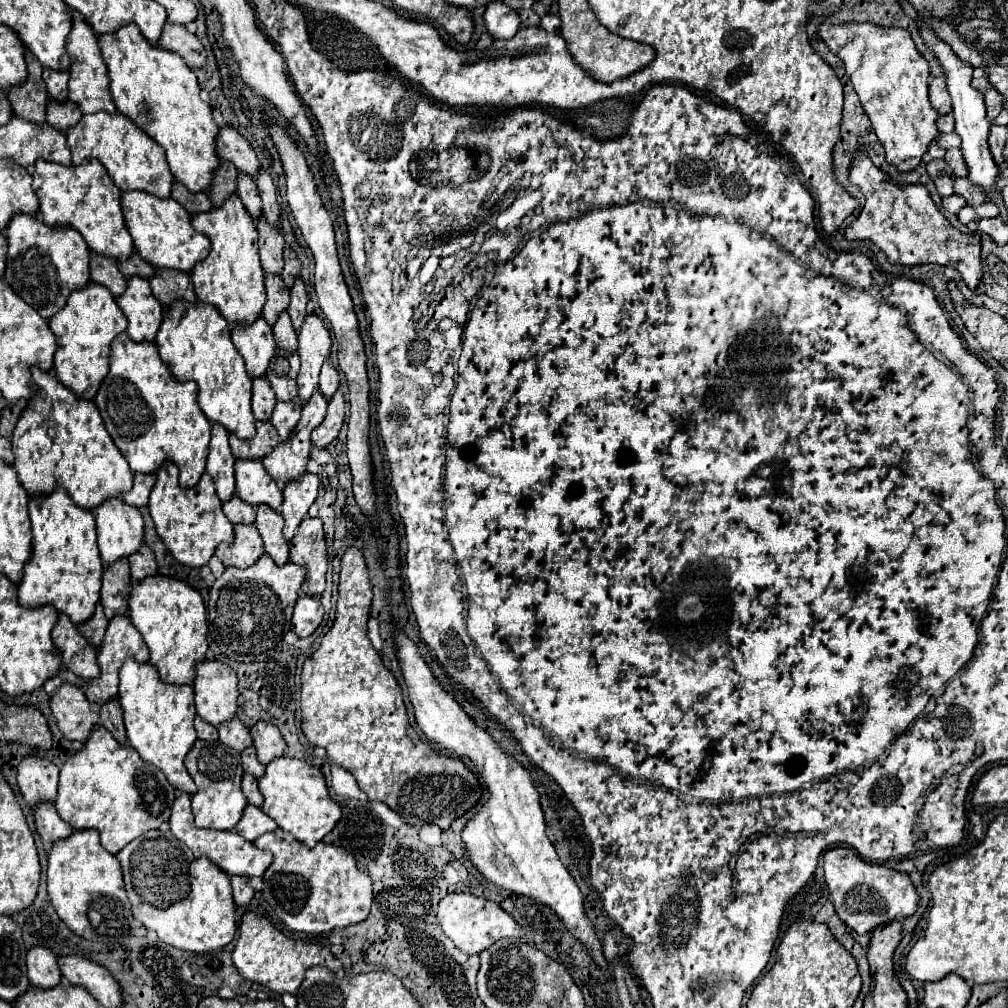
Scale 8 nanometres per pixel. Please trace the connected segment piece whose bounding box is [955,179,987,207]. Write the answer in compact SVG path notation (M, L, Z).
M957 179L957 181L955 181L955 193L961 195L961 197L967 201L967 205L973 205L973 207L985 203L985 199L987 199L987 197L983 197L983 193L979 193L979 189L975 189L975 185L971 185L971 181L967 181L967 179Z

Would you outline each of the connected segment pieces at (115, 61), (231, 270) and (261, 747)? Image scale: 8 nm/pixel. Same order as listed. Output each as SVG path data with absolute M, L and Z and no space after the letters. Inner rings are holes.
M135 23L99 35L97 39L109 69L109 89L117 111L133 119L163 147L169 169L179 183L193 193L207 191L211 169L215 169L215 135L219 125L211 117L211 105L199 97L201 89L195 73L177 53L151 45Z
M233 193L221 207L211 207L207 213L195 213L191 225L211 241L211 253L193 269L197 297L215 305L229 323L251 323L261 315L265 301L265 273L257 255L257 229L253 217L247 213L239 195Z
M257 721L251 727L251 737L253 737L253 747L257 751L257 759L263 765L267 765L271 759L283 755L285 741L275 725L265 723L265 721Z

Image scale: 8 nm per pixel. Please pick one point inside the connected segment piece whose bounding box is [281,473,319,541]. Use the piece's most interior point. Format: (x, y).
(298, 495)

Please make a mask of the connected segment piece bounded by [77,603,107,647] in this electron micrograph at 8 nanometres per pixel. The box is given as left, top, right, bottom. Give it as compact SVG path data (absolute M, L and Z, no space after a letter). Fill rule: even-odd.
M97 603L93 617L87 619L85 623L77 625L77 629L79 629L79 633L83 633L83 637L87 637L87 641L91 641L93 647L99 647L99 643L105 635L105 629L107 629L107 617L103 613L103 607Z

